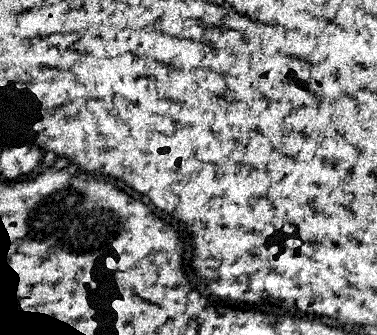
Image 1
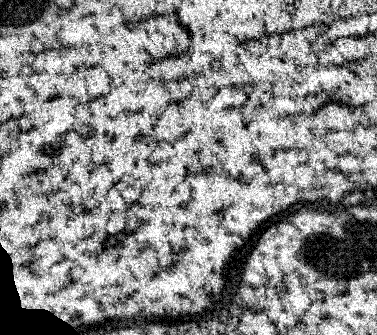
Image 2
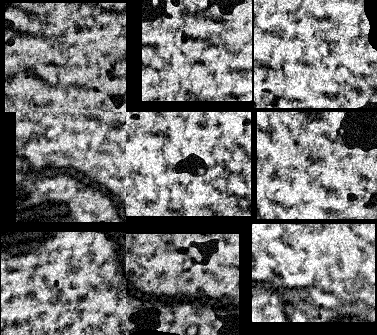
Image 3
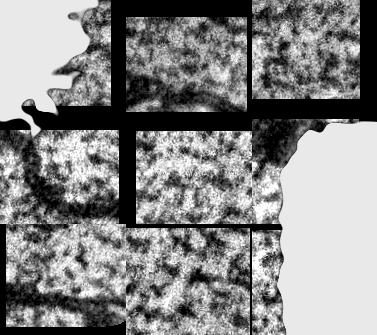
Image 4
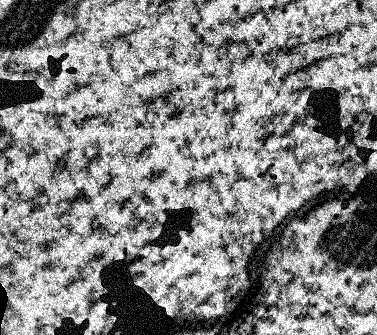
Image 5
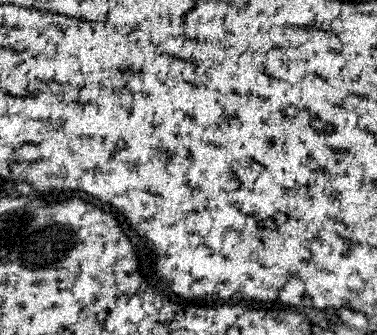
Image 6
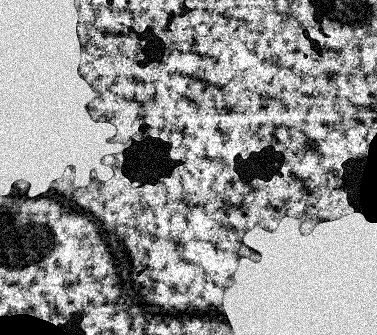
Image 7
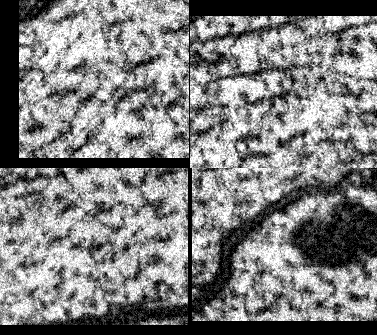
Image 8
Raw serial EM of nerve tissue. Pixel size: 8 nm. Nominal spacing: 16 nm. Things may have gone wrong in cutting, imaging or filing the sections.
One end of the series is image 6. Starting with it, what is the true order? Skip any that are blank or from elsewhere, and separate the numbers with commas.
6, 2, 3, 7, 5, 4, 8, 1

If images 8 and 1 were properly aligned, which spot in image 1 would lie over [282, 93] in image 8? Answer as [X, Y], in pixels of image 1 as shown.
[137, 53]

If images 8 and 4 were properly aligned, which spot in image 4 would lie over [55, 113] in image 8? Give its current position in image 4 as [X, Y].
[78, 92]

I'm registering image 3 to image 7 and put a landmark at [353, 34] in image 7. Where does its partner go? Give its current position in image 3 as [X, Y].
[353, 4]

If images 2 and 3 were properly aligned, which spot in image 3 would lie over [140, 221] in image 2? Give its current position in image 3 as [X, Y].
[213, 182]

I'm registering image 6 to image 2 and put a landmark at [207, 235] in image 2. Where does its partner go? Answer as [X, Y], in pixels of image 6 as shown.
[172, 220]

